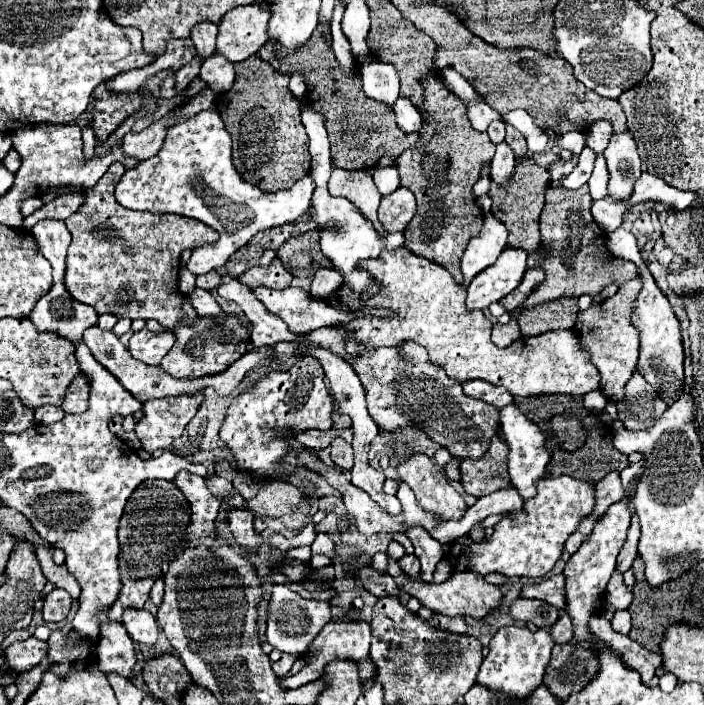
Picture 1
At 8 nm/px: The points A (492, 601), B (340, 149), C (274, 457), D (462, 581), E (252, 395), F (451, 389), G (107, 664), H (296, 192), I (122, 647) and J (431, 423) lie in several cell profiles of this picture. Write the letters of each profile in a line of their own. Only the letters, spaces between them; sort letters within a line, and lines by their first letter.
A D
B
C E
F J
G I
H

